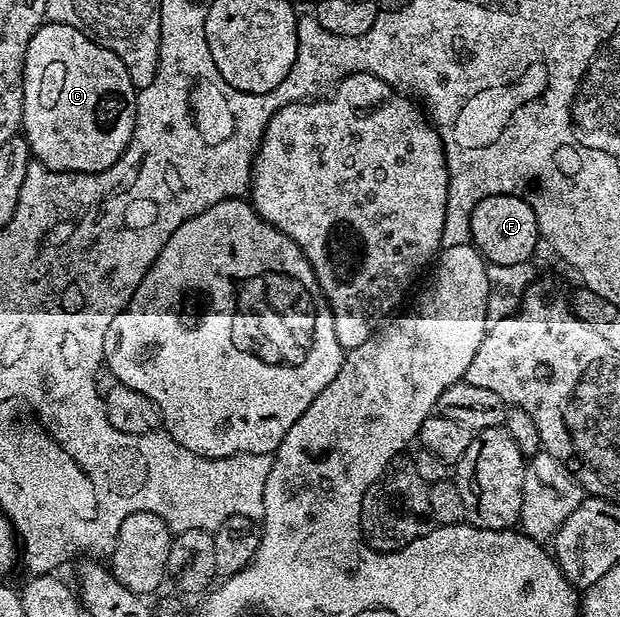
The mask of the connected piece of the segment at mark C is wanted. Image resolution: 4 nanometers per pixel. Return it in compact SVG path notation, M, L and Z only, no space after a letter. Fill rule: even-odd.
M52 22L42 24L40 30L31 38L31 46L27 46L25 73L23 74L23 122L21 127L25 140L29 144L29 151L35 157L36 163L45 164L53 172L102 172L107 170L125 153L125 147L133 137L138 91L127 74L127 66L123 66L121 59L112 50L104 48L96 40L92 40L91 37L83 35L79 30L66 24Z

